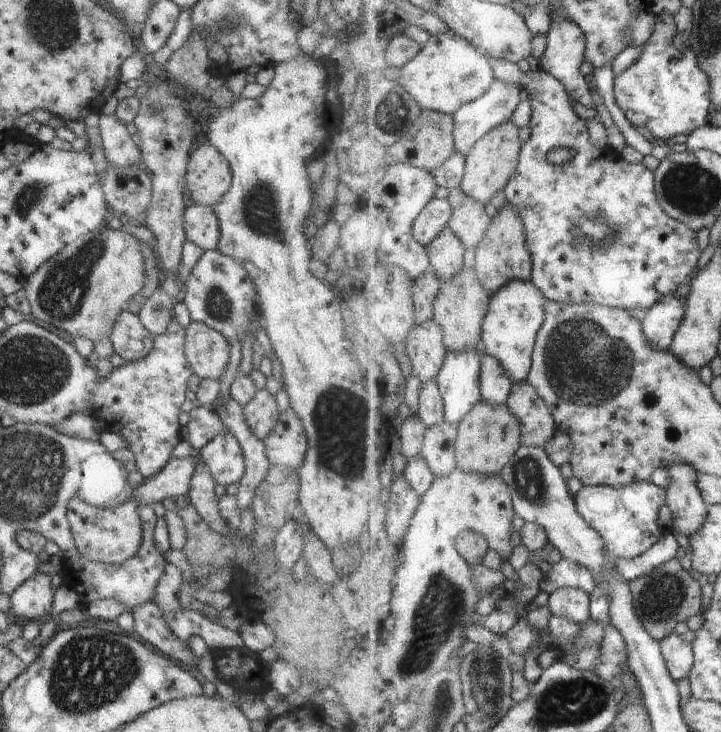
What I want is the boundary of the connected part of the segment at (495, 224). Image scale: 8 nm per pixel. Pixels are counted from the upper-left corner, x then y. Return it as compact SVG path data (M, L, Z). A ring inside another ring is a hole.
M509 202L500 214L492 220L483 244L476 250L476 266L480 282L487 288L488 294L494 297L509 282L530 280L535 273L535 262L530 248L527 246L527 227L519 211Z

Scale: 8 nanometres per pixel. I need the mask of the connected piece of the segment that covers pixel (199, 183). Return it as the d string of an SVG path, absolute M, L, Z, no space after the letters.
M202 145L190 153L184 186L199 205L213 207L230 190L232 172L214 146Z

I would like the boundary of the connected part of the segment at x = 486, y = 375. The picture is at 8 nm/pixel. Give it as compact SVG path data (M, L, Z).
M490 354L483 355L483 400L494 406L507 405L515 381L507 374L501 361Z

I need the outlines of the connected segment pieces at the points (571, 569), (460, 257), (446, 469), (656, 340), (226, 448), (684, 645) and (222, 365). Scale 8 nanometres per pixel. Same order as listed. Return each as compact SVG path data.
M563 559L552 568L543 572L546 581L545 591L549 594L557 592L560 588L581 588L592 594L597 587L596 578L592 570L584 568L579 562Z
M448 226L428 247L432 267L444 284L450 282L465 266L466 247L464 240L452 230L452 226Z
M444 420L429 427L422 446L422 454L436 476L446 476L458 467L456 442L459 440L459 424Z
M673 294L649 309L644 332L656 350L671 350L687 313L687 300Z
M224 432L212 438L198 452L202 462L208 466L216 484L239 484L245 473L245 460L236 437L230 432Z
M671 634L661 641L661 644L672 676L677 681L690 677L696 662L695 646L692 646L686 638L682 638L681 634Z
M192 321L184 332L184 354L192 372L202 379L220 380L228 364L228 340L217 330L200 322Z

